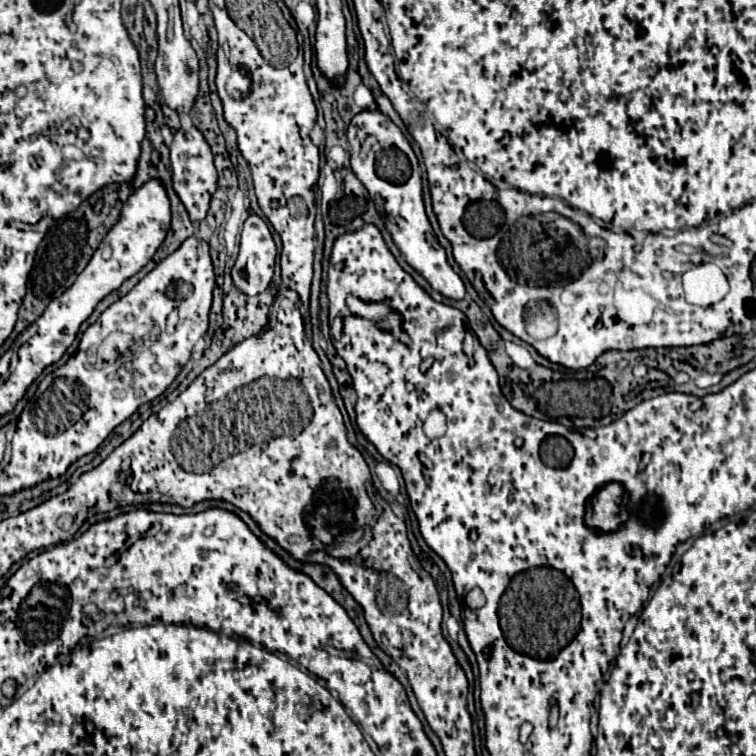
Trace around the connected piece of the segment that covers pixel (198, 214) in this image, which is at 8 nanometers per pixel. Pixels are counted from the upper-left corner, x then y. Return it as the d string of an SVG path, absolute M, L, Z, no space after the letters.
M191 127L191 129L181 131L173 137L171 169L173 169L173 187L179 195L179 199L183 201L183 205L187 207L189 217L195 217L195 221L205 219L205 215L209 211L211 195L215 193L215 189L218 187L218 173L215 165L213 165L211 147L199 129Z

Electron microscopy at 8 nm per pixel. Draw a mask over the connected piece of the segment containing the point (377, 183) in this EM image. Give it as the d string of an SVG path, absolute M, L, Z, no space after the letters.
M365 109L351 119L347 127L347 139L351 153L351 169L365 185L369 195L375 199L375 203L381 205L383 197L383 211L387 215L385 227L391 233L399 251L405 255L405 261L415 271L419 271L429 281L429 285L441 295L449 299L463 299L466 294L464 282L447 263L445 249L439 245L425 215L421 171L407 137L387 115L383 115L381 111L373 113Z

